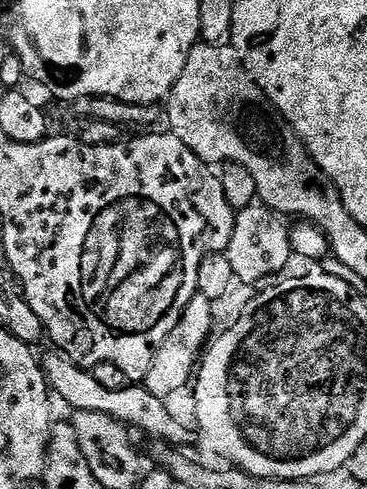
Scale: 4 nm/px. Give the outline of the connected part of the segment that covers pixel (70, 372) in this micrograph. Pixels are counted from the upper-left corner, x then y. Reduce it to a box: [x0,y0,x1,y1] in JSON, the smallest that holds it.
[41,354,196,448]

